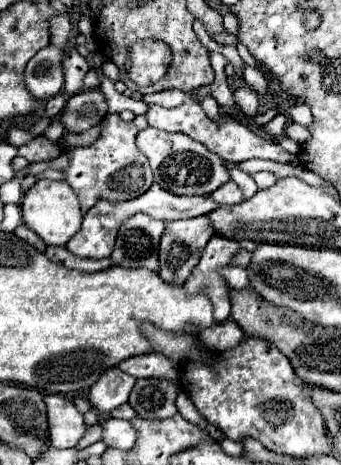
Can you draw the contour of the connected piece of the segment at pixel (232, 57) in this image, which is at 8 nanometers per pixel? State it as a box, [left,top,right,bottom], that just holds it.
[219,44,243,78]

